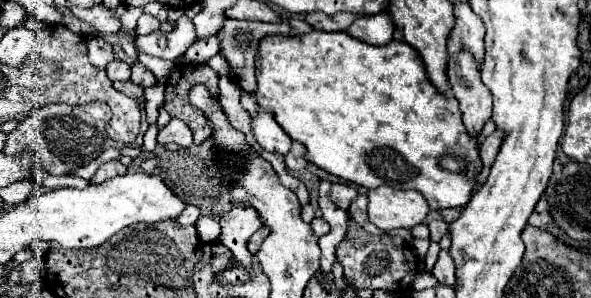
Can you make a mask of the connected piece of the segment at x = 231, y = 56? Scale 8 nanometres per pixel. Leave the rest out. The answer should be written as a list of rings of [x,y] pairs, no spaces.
[[[226,20],[222,30],[222,54],[230,62],[230,78],[246,92],[256,92],[254,56],[258,40],[268,34],[294,34],[286,22],[252,22],[252,20]]]

